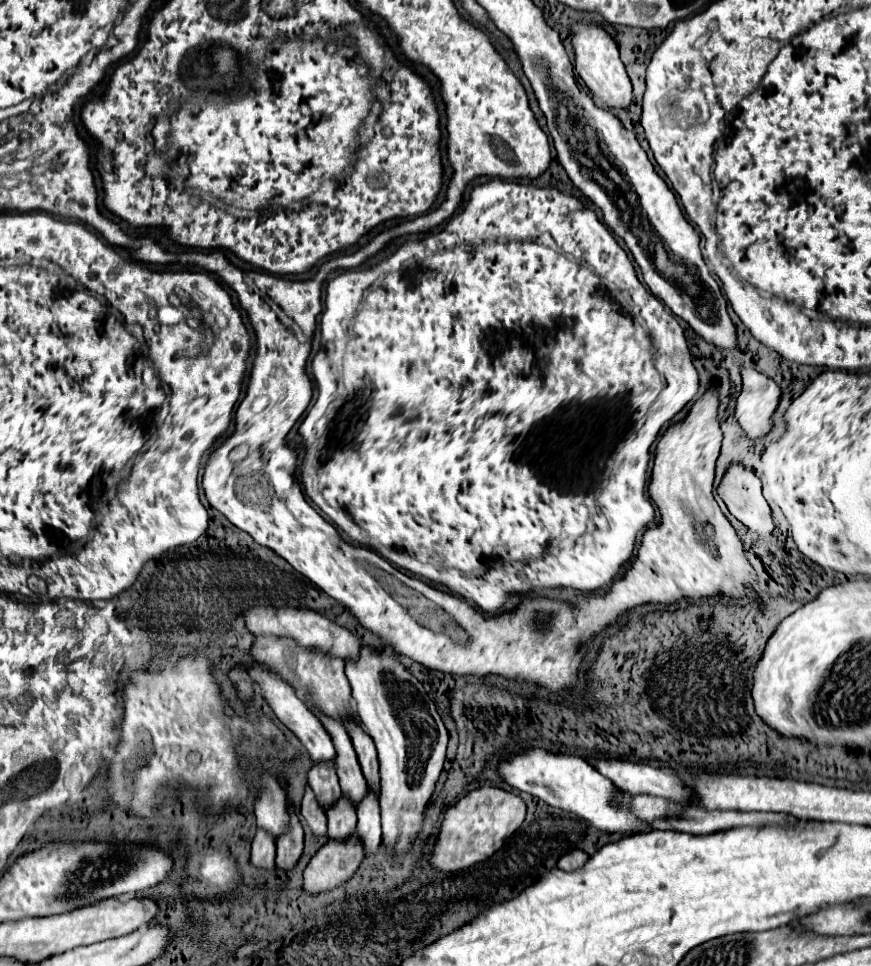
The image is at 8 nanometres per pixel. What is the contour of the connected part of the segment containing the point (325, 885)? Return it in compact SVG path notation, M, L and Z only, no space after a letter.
M356 836L348 840L348 844L336 844L328 840L310 864L304 870L304 890L306 894L322 894L332 892L358 870L360 860L364 858L364 850Z

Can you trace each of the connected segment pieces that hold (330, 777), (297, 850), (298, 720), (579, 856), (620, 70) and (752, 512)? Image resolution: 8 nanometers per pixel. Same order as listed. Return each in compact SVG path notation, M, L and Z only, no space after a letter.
M314 764L308 772L308 784L316 794L316 800L324 812L328 812L342 796L334 764Z
M290 806L290 816L292 816L290 830L276 840L276 848L278 848L276 868L280 872L290 872L298 864L302 850L304 850L304 832L302 832L302 826L296 814L292 812L292 806Z
M254 666L254 668L250 670L250 676L252 676L252 680L262 688L262 696L264 696L266 702L270 704L272 712L276 714L276 718L278 718L286 728L290 728L290 730L296 734L296 738L298 738L298 740L302 742L302 746L308 750L310 758L312 758L314 762L336 762L336 748L334 748L334 744L332 744L330 734L328 734L326 728L320 724L320 720L318 720L312 712L308 712L308 710L304 708L304 702L300 702L300 698L296 696L296 692L292 692L292 686L284 684L278 676L272 676L272 672L268 672L268 670L262 668L262 666Z
M572 850L572 852L564 854L564 856L558 860L558 868L560 868L560 870L566 870L566 872L572 872L572 870L582 868L586 862L588 862L588 854L586 854L586 852L582 852L582 850Z
M578 20L572 24L572 48L576 56L576 72L584 80L592 98L612 108L626 108L632 102L632 84L626 76L624 64L618 54L618 46L612 36L590 20Z
M732 464L716 488L716 494L724 498L732 516L736 516L748 530L770 538L776 530L772 508L762 494L762 482L744 466Z

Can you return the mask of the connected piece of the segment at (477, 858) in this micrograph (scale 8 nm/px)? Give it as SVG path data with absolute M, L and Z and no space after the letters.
M478 788L454 804L442 822L442 832L432 854L434 868L440 870L462 870L490 858L524 822L526 806L516 794L500 788Z

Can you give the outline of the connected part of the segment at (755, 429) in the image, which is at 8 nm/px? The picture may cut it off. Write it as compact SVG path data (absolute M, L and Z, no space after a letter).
M740 366L742 392L736 400L736 418L750 438L760 438L772 428L772 414L780 400L780 386L750 366Z

